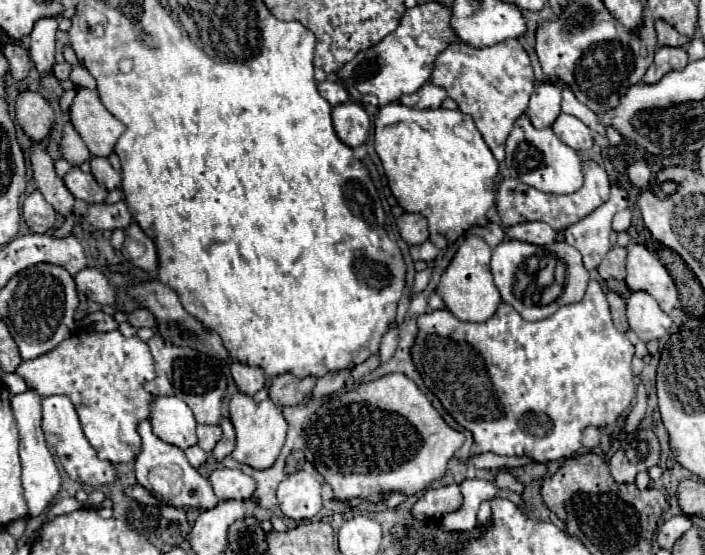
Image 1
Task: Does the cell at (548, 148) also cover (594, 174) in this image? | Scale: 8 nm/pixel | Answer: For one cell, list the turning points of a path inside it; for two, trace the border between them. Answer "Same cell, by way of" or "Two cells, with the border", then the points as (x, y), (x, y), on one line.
Two cells, with the border (546, 193), (570, 194), (575, 193), (580, 187), (582, 187), (584, 178), (583, 169), (581, 168), (581, 162), (583, 159)

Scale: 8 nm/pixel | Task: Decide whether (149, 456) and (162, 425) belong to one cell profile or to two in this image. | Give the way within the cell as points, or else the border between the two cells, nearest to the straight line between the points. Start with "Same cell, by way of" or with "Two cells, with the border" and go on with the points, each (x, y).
Two cells, with the border (149, 420), (152, 431), (162, 441), (184, 450)

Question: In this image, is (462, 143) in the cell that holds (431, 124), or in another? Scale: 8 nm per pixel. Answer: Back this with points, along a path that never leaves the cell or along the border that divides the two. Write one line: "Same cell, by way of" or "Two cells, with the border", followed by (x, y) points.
Same cell, by way of (443, 137)

